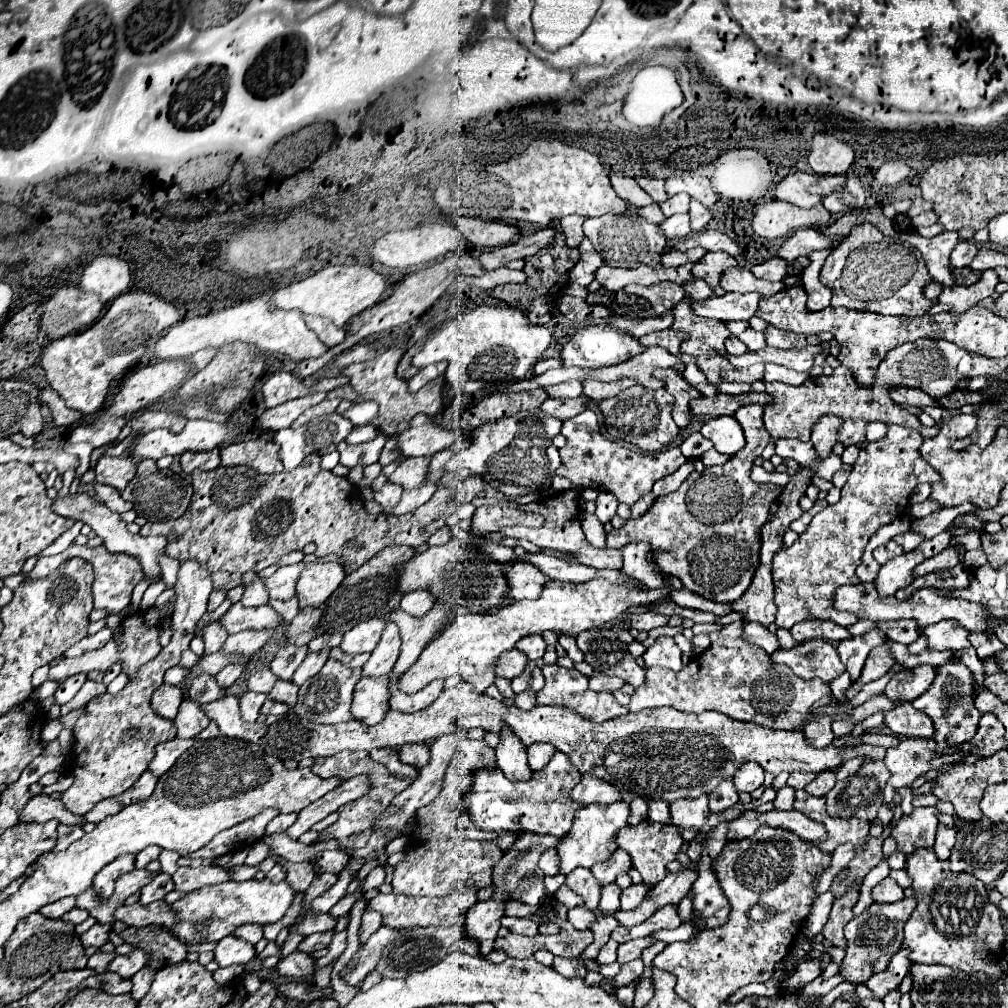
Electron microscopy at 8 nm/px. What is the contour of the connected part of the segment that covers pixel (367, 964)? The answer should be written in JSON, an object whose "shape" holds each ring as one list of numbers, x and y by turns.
{"shape":[[381,926,375,934,371,934,371,938,367,942,361,944,361,948,355,952,355,956,351,958,351,962,355,964,345,976,343,980,349,984,349,986,357,986,377,964,377,960,381,958,381,950,395,942,397,938,401,938,401,934,393,928,387,928,387,926]]}

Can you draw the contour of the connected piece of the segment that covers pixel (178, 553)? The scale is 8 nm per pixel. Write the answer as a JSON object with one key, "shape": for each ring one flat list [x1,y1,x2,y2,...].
{"shape":[[311,454,307,456,293,472,281,474,257,474,247,466,219,466,211,472,195,470,193,472,193,500,191,506,183,516,177,520,167,522,147,522,141,528,141,536,149,534,163,534,167,538,167,554,177,560,197,560,199,564,207,564,213,572,213,586,215,588,233,588,241,584,245,572,255,570,261,572,263,568,277,564,281,556,303,550,309,542,317,544,317,556,327,556,337,552,345,556,345,572,355,572,367,560,371,560,379,550,391,544,407,544,407,546,421,546,433,536,439,528,445,526,447,518,459,508,455,500,455,492,451,488,441,488,433,494,429,502,419,506,413,512,403,516,387,516,387,514,369,514,361,502,361,496,355,492,355,486,333,472,321,468,321,456]]}

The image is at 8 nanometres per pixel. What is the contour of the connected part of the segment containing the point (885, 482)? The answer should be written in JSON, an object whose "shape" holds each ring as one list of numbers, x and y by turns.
{"shape":[[889,426,887,436,877,442,867,442,861,446,859,456,853,464,853,470,841,488,841,500,823,512,819,512,813,522,809,524,807,532,801,534,801,538,791,548,781,548,773,558,773,582,775,582,775,604,777,604,777,628,791,628,797,622,803,622,807,618,817,620,833,620,839,626,851,626,857,622,855,614,847,612,833,612,831,602,835,600,835,590,843,584,859,584,859,578,855,574,855,568,861,564,863,550,869,542,869,538,885,524,891,524,897,516,897,512,903,512,909,504,909,496,913,488,921,482,939,482,939,472,923,460,919,454,923,438,917,430,911,430,907,426]]}

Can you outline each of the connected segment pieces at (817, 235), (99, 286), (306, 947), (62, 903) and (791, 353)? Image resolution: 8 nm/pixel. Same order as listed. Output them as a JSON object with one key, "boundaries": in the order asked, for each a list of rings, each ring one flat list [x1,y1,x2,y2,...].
{"boundaries":[[[805,228,805,230,797,230,795,234,791,234,783,246,779,248,777,256,783,258,785,262,793,262,799,256,807,256,815,250,825,250,831,246,831,236,823,236,819,230,815,228]],[[97,256,85,266,79,286,87,292,99,294,103,302,111,302,127,292,129,284,131,272,125,260,117,256]],[[319,932,319,934,311,934,307,936,301,944,299,944,299,950,301,952,315,952,315,950,321,950,321,948,327,948,333,940,333,932]],[[67,896,67,898,61,898,57,902,51,902,47,906,43,906,39,912,47,918,61,918,67,910,71,910,75,906,75,896]],[[805,346,805,348,791,348,791,350,781,350,781,348,761,348,757,352,747,352,743,356,731,356,727,354,729,362,733,366,751,366,757,362,771,362,771,364,779,364,797,372,809,372,809,368,813,366,813,356,821,352,821,346]]]}

